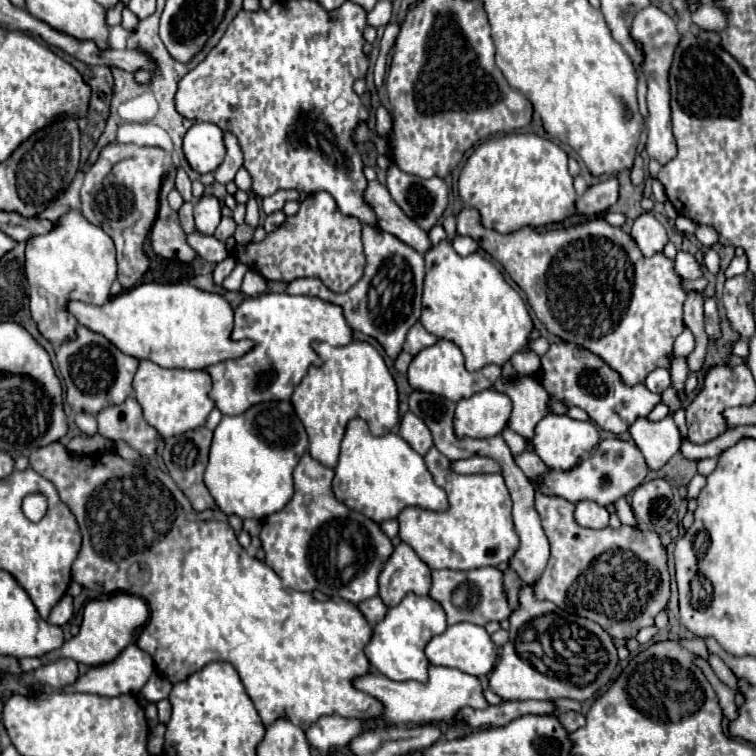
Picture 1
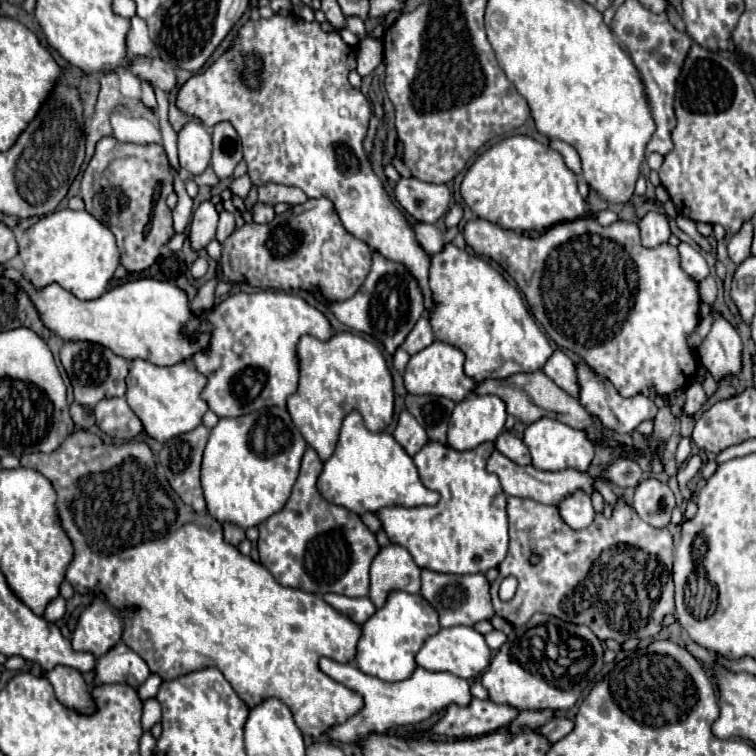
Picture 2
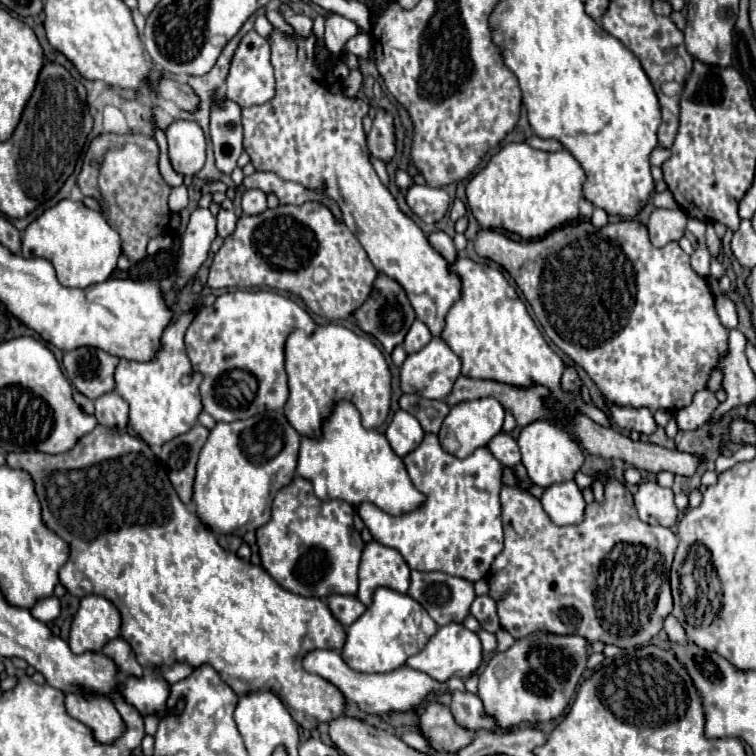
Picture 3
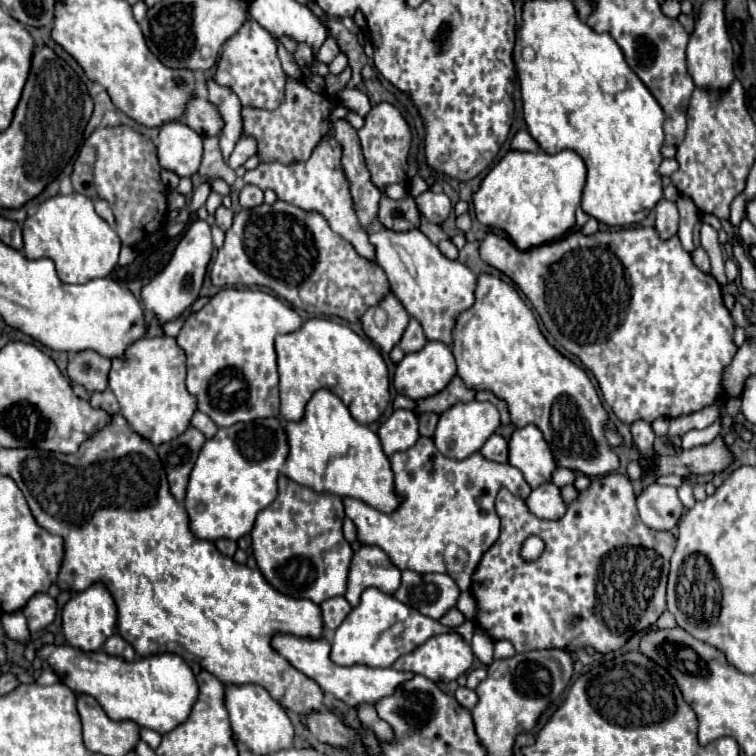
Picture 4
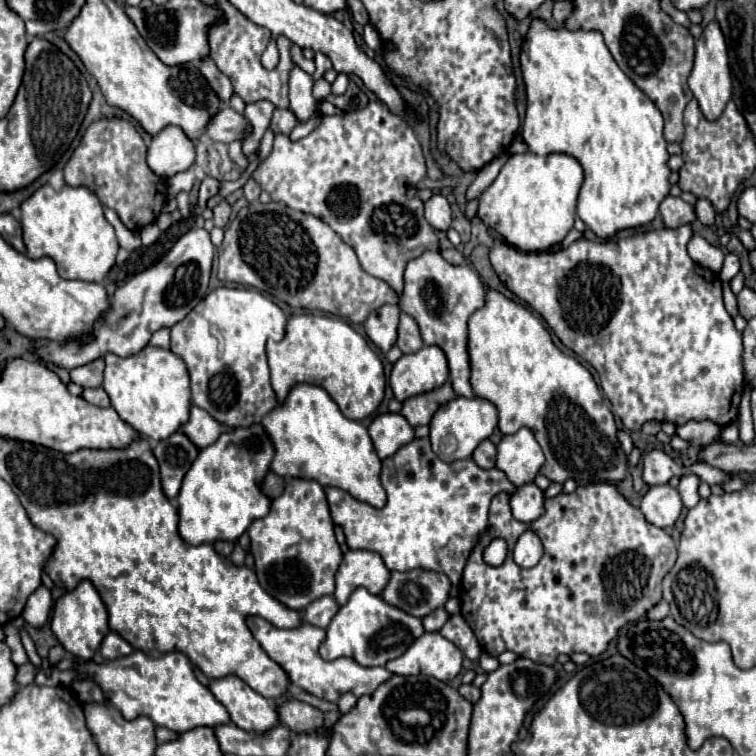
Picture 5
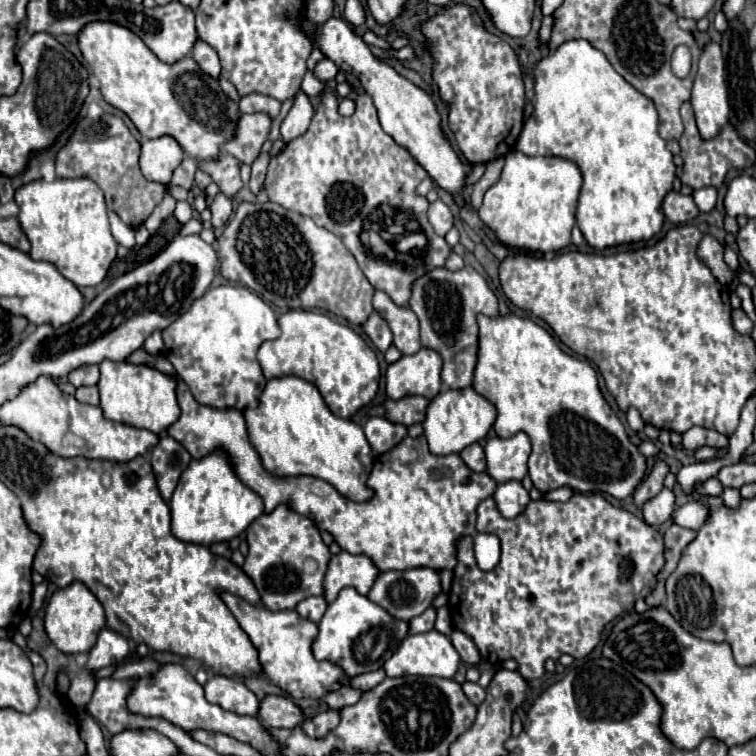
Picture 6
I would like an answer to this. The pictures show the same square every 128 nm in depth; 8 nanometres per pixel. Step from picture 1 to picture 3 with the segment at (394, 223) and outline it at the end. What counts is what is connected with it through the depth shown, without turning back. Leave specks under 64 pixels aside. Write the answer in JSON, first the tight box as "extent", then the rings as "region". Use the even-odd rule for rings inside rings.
{"extent":[428,230,456,262],"region":[[[434,230],[434,232],[430,232],[430,234],[428,234],[428,242],[430,242],[430,246],[432,246],[438,254],[446,256],[448,262],[452,262],[452,260],[456,258],[454,242],[452,242],[452,238],[450,238],[446,232],[442,232],[442,230]]]}

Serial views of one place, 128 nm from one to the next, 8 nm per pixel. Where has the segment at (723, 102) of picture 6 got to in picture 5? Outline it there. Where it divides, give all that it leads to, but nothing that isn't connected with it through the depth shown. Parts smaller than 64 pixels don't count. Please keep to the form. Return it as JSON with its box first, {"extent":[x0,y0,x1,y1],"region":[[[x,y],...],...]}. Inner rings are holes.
{"extent":[688,22,732,120],"region":[[[710,22],[702,36],[696,40],[696,54],[694,54],[694,66],[688,76],[688,86],[698,100],[704,116],[708,120],[716,120],[720,112],[726,108],[726,102],[732,94],[732,78],[730,78],[730,64],[728,64],[728,48],[722,36],[722,30],[718,22]]]}

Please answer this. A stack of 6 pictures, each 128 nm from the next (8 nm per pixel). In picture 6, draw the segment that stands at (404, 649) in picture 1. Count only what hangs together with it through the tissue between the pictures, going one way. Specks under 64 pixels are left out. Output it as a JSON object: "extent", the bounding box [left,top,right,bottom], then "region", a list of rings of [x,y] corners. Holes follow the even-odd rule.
{"extent":[312,588,410,676],"region":[[[344,588],[336,602],[332,602],[318,624],[320,632],[312,644],[312,652],[318,660],[330,660],[340,664],[348,676],[378,670],[398,650],[402,640],[410,634],[410,624],[390,616],[384,608],[358,594],[356,588]],[[384,644],[384,646],[380,646]],[[378,648],[382,654],[376,654]]]}

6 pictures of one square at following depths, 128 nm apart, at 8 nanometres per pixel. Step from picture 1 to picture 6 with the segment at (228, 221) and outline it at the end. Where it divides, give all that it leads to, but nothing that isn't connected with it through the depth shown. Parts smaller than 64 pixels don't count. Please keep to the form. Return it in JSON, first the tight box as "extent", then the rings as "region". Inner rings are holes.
{"extent":[210,194,232,228],"region":[[[218,194],[214,198],[210,210],[212,210],[212,226],[222,228],[232,216],[232,200],[228,196],[224,196],[224,194]]]}

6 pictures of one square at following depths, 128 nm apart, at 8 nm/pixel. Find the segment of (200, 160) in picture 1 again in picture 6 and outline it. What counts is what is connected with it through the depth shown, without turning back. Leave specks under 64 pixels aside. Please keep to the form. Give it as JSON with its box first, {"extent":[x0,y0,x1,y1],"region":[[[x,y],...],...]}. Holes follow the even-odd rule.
{"extent":[140,136,184,184],"region":[[[160,136],[156,140],[144,140],[140,152],[140,170],[148,180],[166,184],[172,172],[184,160],[182,146],[172,136]]]}

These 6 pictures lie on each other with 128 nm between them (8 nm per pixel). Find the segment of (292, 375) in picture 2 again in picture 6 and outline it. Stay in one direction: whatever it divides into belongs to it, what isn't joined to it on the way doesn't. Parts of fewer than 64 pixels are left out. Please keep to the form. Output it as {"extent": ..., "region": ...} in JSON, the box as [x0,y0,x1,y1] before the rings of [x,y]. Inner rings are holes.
{"extent":[162,286,278,412],"region":[[[244,286],[210,288],[180,320],[162,330],[164,356],[186,382],[192,396],[204,406],[218,410],[236,408],[240,412],[260,404],[266,378],[256,352],[262,342],[278,336],[278,318],[270,304]]]}

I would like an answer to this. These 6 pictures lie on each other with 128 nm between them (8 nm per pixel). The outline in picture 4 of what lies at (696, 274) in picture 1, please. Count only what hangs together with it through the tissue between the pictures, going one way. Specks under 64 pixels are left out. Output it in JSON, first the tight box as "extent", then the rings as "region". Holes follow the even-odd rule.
{"extent":[692,246,710,274],"region":[[[698,246],[698,248],[692,252],[692,260],[694,260],[694,264],[696,264],[702,272],[710,274],[710,260],[708,260],[708,254],[706,254],[706,250],[704,250],[702,246]]]}

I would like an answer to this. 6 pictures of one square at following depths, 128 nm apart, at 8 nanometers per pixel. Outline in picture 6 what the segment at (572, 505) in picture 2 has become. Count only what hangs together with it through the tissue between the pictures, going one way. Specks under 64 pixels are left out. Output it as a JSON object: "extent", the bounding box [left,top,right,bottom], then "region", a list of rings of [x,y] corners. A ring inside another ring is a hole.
{"extent":[494,480,530,518],"region":[[[510,480],[506,484],[498,484],[494,500],[504,518],[516,518],[530,504],[530,492],[522,486],[522,482]]]}

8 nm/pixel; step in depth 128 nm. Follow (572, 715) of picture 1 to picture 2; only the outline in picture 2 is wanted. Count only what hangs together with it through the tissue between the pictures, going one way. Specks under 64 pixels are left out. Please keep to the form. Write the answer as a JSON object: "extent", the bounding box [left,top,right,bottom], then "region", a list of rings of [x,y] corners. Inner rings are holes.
{"extent":[538,716,574,742],"region":[[[556,716],[548,724],[538,728],[538,732],[542,732],[550,742],[558,742],[566,734],[570,734],[572,730],[574,730],[574,720],[572,718],[562,718],[562,716]]]}

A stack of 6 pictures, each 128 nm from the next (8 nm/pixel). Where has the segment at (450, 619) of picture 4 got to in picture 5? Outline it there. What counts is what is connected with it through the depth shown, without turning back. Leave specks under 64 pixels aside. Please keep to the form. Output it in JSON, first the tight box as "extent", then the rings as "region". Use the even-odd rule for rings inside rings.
{"extent":[422,608,450,632],"region":[[[436,608],[436,612],[428,614],[422,622],[424,622],[426,632],[436,632],[436,630],[440,630],[440,628],[444,626],[444,622],[446,622],[448,618],[450,618],[450,614],[448,614],[444,608]]]}

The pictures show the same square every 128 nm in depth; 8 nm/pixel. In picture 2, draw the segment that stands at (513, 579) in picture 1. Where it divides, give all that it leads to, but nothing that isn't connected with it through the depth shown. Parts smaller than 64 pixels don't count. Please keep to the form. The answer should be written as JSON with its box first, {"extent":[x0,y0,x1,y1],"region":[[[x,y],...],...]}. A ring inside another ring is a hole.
{"extent":[492,498,674,642],"region":[[[508,498],[508,518],[510,518],[510,548],[508,548],[508,554],[504,558],[504,562],[498,566],[500,574],[498,578],[492,582],[492,604],[496,608],[496,614],[502,616],[504,620],[508,620],[512,626],[520,626],[520,624],[526,624],[530,620],[530,616],[534,612],[544,612],[544,614],[552,614],[560,620],[566,620],[566,622],[572,622],[572,624],[586,624],[588,628],[592,628],[592,632],[596,632],[596,636],[600,636],[600,640],[608,640],[608,638],[614,638],[618,642],[626,642],[628,638],[652,638],[656,636],[660,630],[662,630],[662,620],[666,614],[672,614],[674,612],[674,584],[672,584],[672,558],[674,558],[674,548],[672,548],[672,534],[668,532],[668,528],[652,528],[650,524],[646,524],[644,520],[640,520],[634,512],[634,508],[626,506],[622,500],[614,506],[614,514],[610,520],[606,520],[602,514],[596,516],[596,520],[586,528],[586,530],[574,530],[570,528],[562,516],[560,516],[560,510],[556,506],[544,506],[540,502],[534,502],[534,500],[528,500],[528,498]],[[532,552],[538,552],[540,554],[540,562],[538,564],[530,564],[528,558]],[[506,576],[516,576],[518,578],[518,590],[514,594],[512,600],[508,602],[502,602],[500,596],[498,596],[498,586],[500,582],[506,578]]]}

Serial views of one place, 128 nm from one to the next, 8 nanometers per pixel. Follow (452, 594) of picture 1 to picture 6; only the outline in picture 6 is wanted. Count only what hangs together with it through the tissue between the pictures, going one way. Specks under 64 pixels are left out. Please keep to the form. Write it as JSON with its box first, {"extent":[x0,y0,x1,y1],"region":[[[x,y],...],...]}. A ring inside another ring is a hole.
{"extent":[368,568,442,620],"region":[[[412,568],[412,570],[390,570],[382,572],[372,586],[372,592],[368,592],[368,598],[388,610],[392,616],[400,620],[412,620],[414,616],[422,614],[426,608],[432,606],[432,600],[442,592],[440,574],[432,568]]]}

